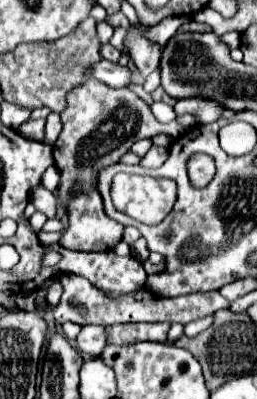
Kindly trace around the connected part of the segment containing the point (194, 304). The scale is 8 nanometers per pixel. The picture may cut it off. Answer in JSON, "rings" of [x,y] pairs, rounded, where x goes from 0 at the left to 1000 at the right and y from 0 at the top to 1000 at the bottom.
{"rings":[[[245,687],[230,692],[230,707],[245,717],[245,742],[222,767],[179,762],[175,754],[136,747],[136,764],[167,762],[179,782],[198,782],[230,812],[245,807],[292,807],[292,812],[393,812],[393,817],[440,817],[440,812],[494,812],[494,807],[696,807],[728,812],[743,802],[821,792],[860,772],[891,772],[891,757],[852,732],[767,732],[689,747],[626,747],[603,752],[603,742],[580,727],[541,727],[510,742],[471,742],[463,752],[432,752],[409,732],[385,732],[339,697]]]}

